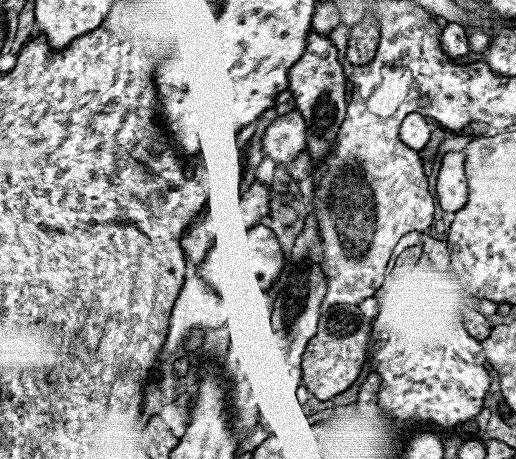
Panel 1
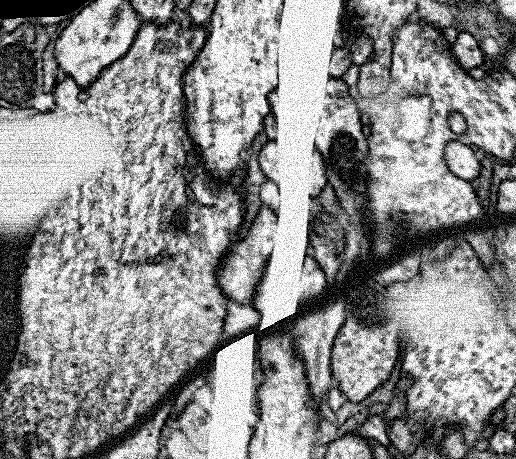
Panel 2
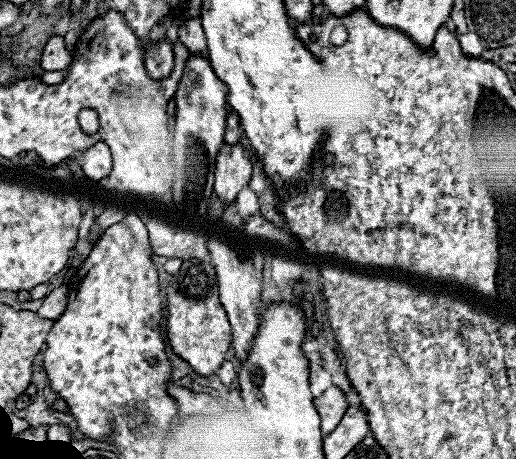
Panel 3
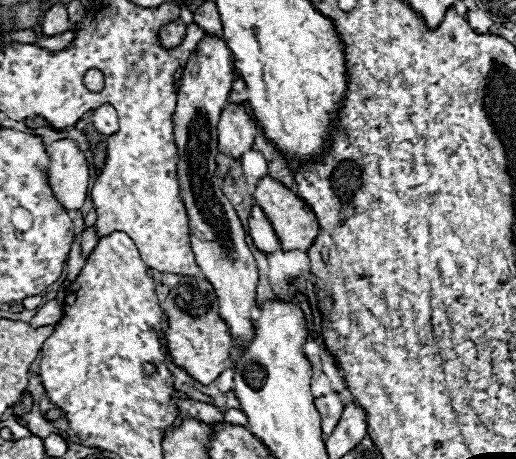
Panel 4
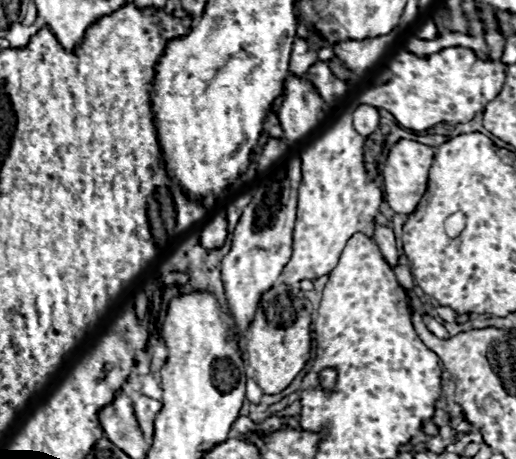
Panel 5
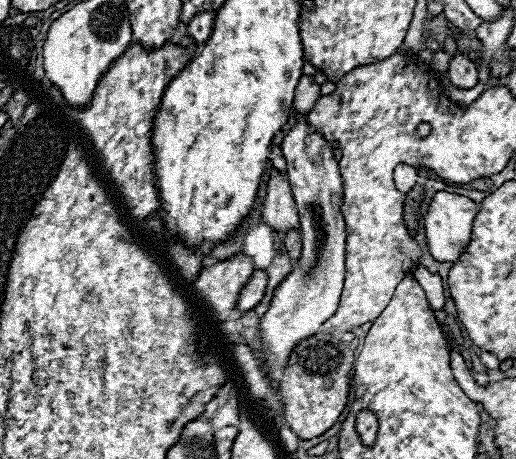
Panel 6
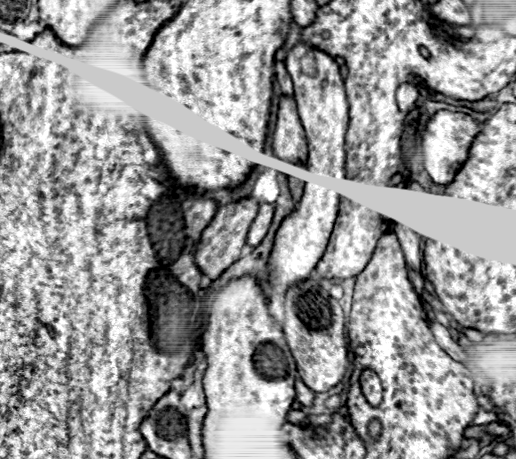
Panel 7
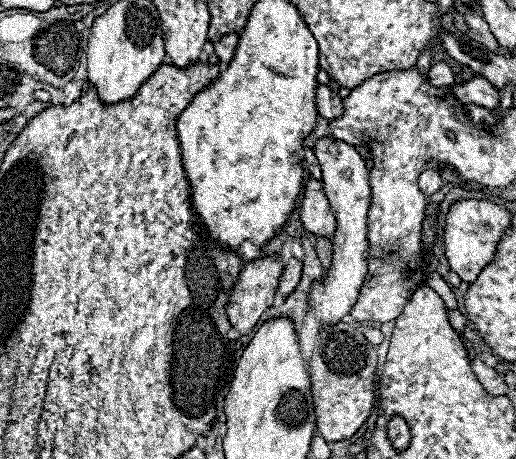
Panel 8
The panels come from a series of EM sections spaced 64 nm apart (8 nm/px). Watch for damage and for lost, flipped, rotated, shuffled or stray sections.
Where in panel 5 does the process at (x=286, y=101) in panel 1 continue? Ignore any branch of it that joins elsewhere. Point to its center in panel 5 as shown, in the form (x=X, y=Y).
(x=273, y=126)

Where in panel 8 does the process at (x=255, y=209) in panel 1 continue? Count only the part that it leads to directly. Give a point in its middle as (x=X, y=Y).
(x=256, y=289)

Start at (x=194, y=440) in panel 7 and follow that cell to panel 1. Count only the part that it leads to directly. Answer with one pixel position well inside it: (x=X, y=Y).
(x=156, y=439)

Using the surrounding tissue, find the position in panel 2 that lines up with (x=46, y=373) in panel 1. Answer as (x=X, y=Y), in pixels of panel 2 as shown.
(x=92, y=402)

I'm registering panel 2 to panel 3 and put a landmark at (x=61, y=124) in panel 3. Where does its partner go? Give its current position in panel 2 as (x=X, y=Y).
(x=484, y=121)

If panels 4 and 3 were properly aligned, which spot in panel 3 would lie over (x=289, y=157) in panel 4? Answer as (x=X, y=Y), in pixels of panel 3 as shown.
(x=282, y=196)

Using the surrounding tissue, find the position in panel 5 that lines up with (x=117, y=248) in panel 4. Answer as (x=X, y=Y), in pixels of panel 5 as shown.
(x=362, y=255)

